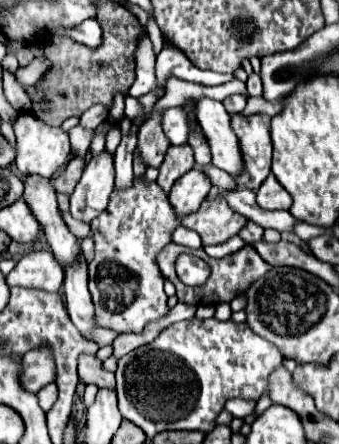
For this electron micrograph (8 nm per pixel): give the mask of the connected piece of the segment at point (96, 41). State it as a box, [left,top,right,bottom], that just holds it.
[52,19,102,49]

